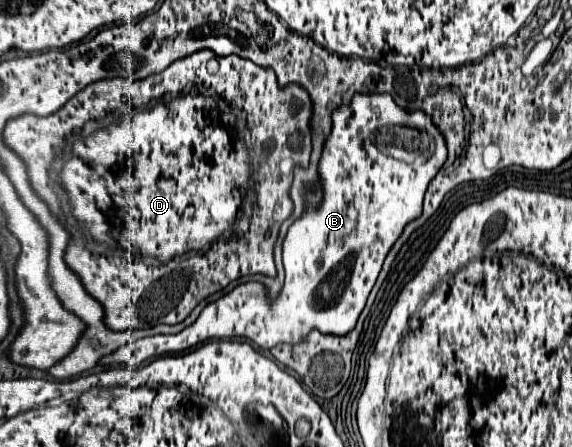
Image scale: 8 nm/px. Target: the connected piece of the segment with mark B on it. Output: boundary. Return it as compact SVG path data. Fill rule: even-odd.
M356 93L350 105L340 105L332 115L332 131L324 143L320 161L318 161L318 177L322 187L322 203L318 207L310 207L306 203L302 217L298 217L282 243L282 259L284 259L285 279L282 291L276 299L268 297L268 291L262 283L250 281L234 287L230 293L220 297L214 303L208 303L200 317L182 329L176 335L152 335L140 341L128 343L104 357L100 365L130 365L138 367L144 361L158 357L162 353L180 353L192 349L210 339L230 339L230 337L246 337L262 349L270 349L278 343L302 343L312 329L318 329L326 335L346 335L356 327L356 321L366 305L366 299L378 279L382 263L392 249L394 241L402 235L404 227L422 215L422 201L428 189L428 183L436 177L440 167L446 163L448 149L444 135L434 125L432 117L424 111L406 111L394 103L388 93ZM392 147L416 147L414 157L398 159L392 155Z

